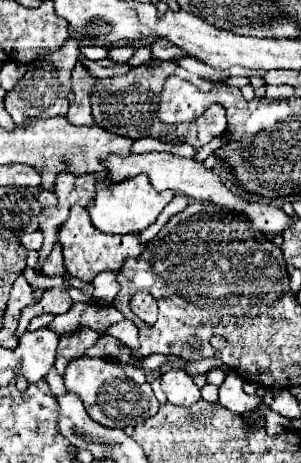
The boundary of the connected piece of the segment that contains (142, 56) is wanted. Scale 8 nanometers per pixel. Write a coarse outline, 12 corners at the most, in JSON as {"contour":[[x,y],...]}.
{"contour":[[151,45],[136,49],[127,63],[140,66],[152,61]]}

